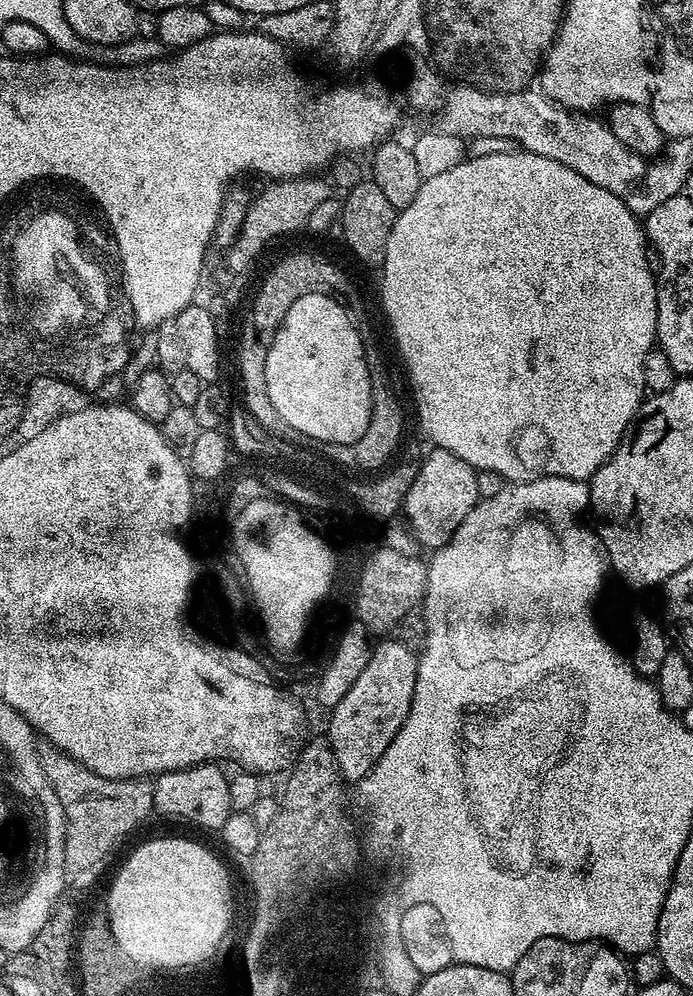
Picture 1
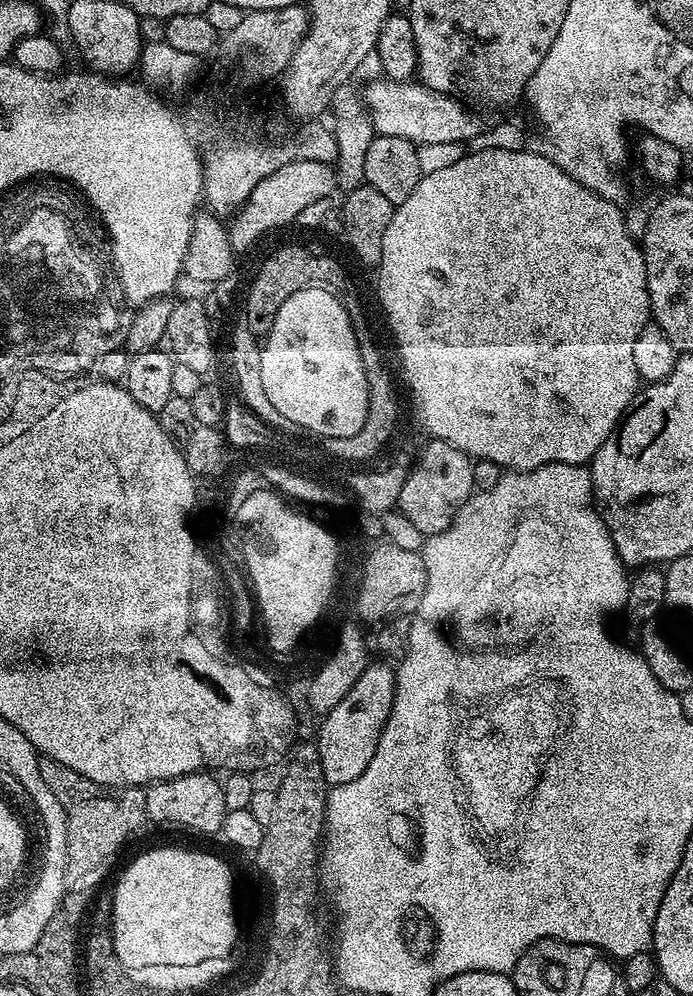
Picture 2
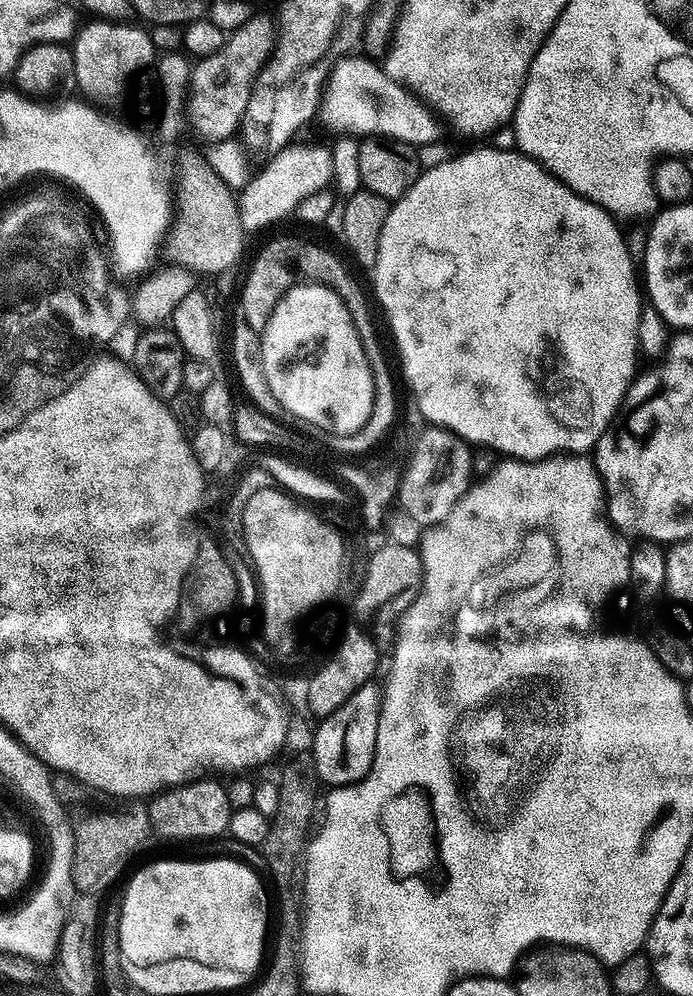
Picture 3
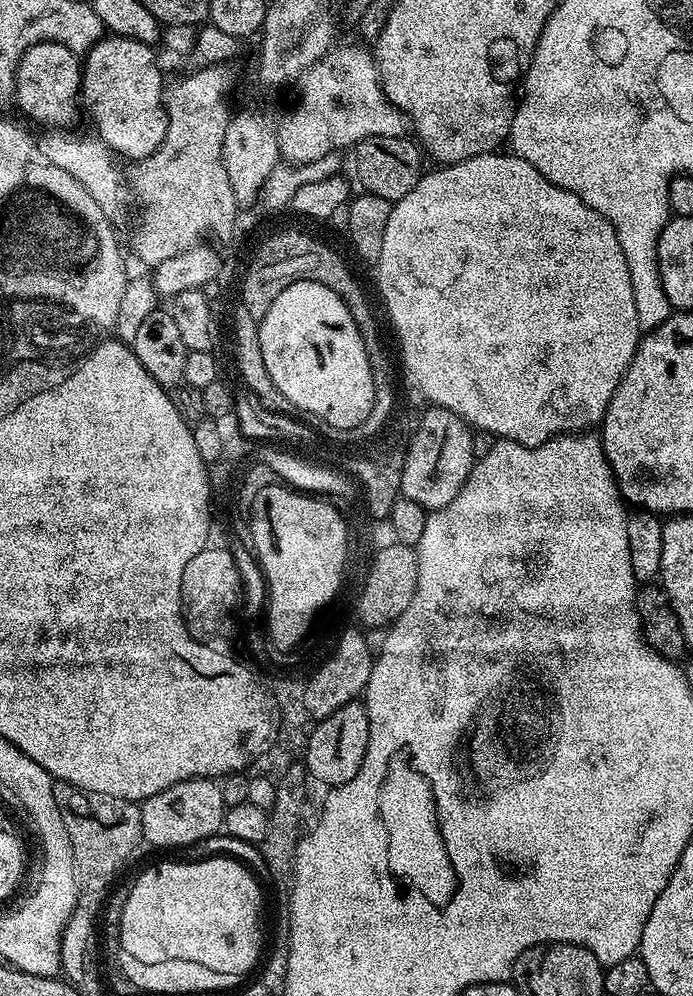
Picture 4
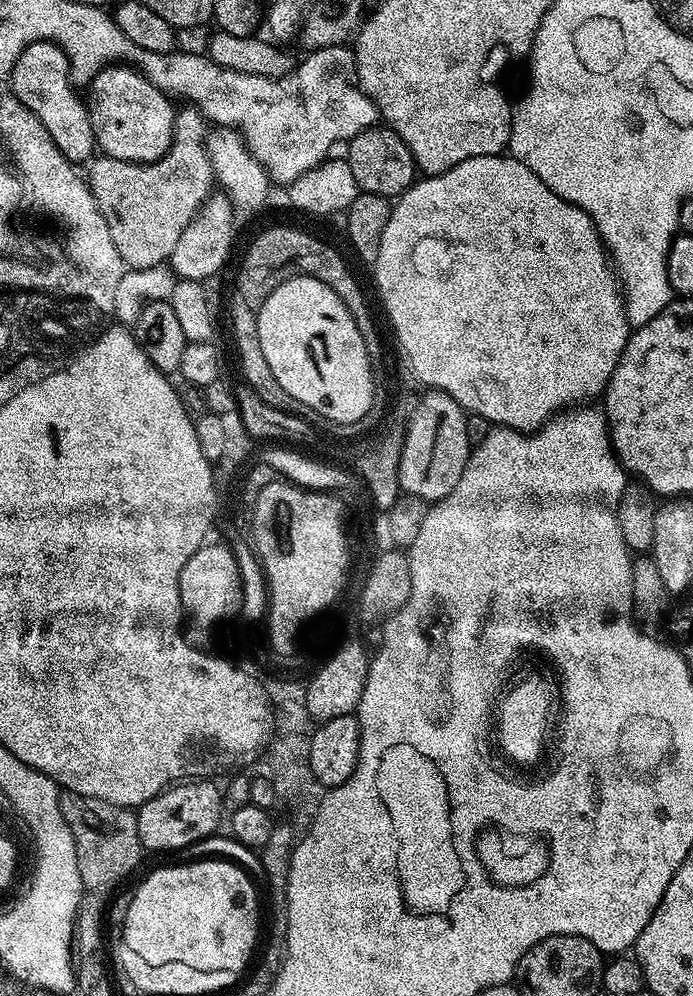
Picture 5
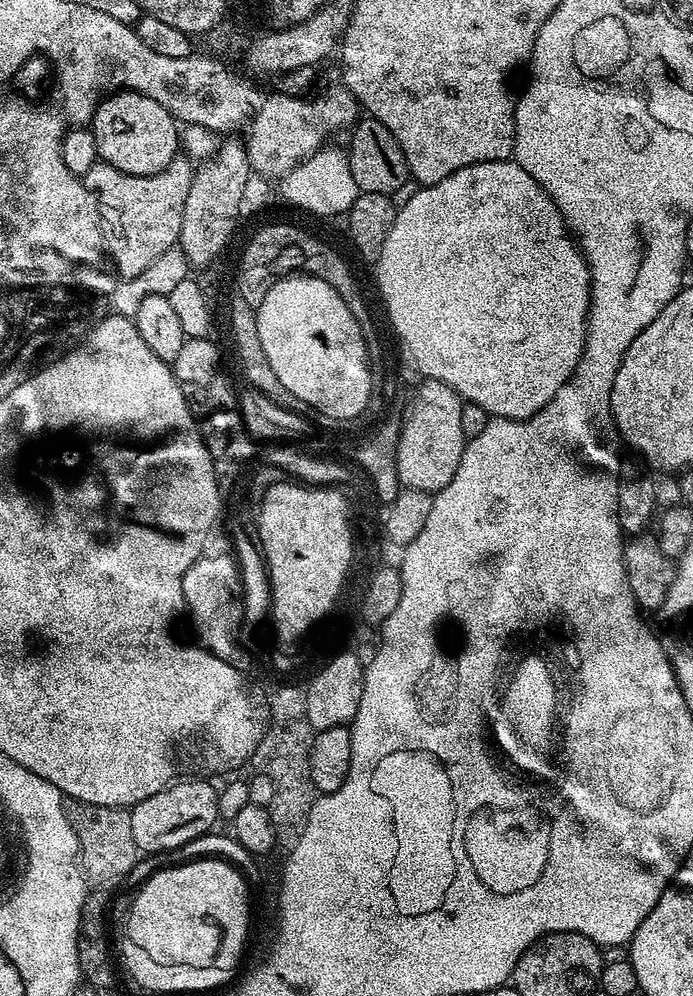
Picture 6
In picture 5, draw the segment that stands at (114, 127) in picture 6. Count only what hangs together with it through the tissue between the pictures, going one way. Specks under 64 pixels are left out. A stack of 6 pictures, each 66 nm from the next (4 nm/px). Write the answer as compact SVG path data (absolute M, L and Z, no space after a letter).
M109 66L99 72L87 85L86 103L94 126L96 143L105 156L113 156L135 164L152 164L170 150L172 135L176 129L177 109L173 101L158 86L154 86L142 73L131 66Z

